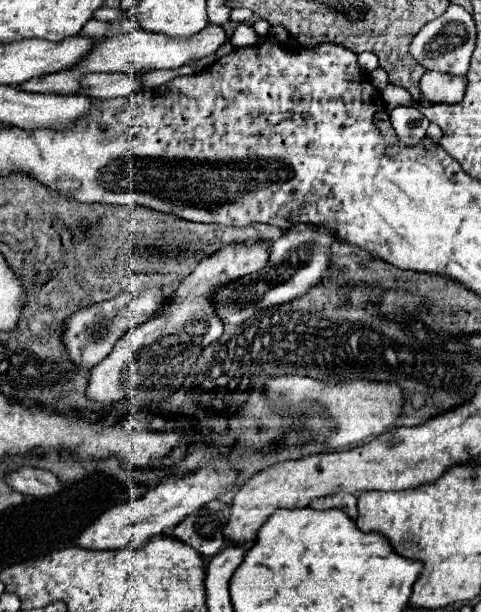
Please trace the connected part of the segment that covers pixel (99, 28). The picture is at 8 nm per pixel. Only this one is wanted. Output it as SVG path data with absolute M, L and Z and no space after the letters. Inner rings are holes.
M94 18L82 28L82 32L80 32L80 36L88 36L88 38L92 38L92 40L100 40L100 38L104 38L106 36L106 32L108 32L108 24L106 22L96 22Z

